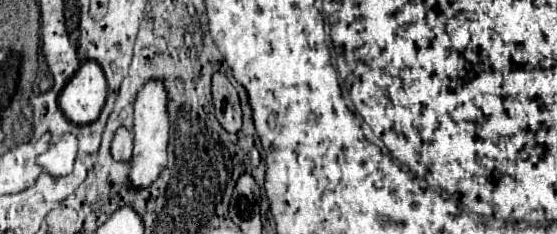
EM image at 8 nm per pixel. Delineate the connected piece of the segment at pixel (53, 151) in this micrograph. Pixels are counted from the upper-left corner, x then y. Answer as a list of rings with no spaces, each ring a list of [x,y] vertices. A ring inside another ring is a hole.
[[[67,133],[57,143],[53,143],[43,155],[39,155],[37,163],[45,167],[47,173],[61,177],[73,171],[75,157],[77,157],[77,137],[73,133]]]

